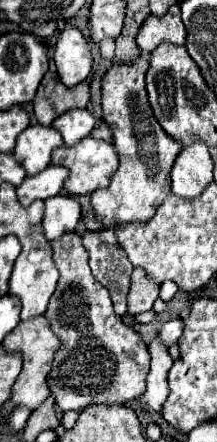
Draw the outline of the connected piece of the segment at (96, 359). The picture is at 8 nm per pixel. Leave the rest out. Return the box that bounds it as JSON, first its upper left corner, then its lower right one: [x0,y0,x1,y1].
[45,232,149,410]

